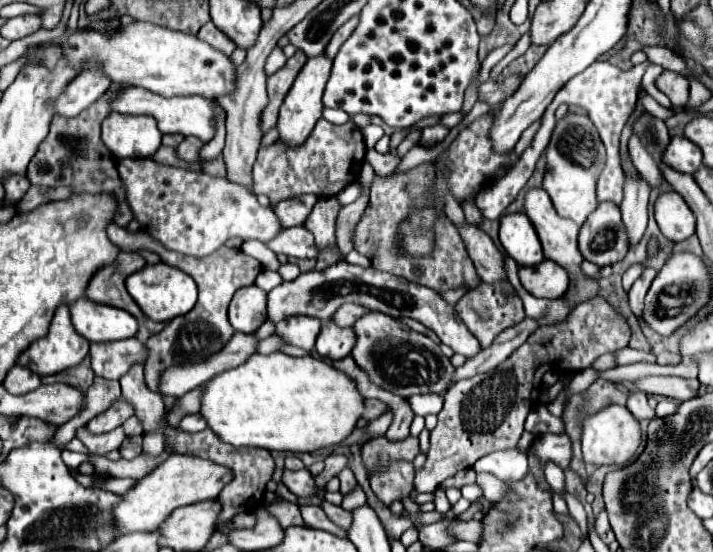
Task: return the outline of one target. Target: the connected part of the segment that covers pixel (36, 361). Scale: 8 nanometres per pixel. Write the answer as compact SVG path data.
M62 304L62 306L56 310L56 314L54 314L54 320L52 320L52 324L50 324L50 332L48 332L44 338L38 338L36 342L32 342L32 344L20 354L18 364L32 368L32 370L34 370L36 374L40 374L40 376L56 374L56 372L62 372L62 370L66 370L66 368L70 368L70 366L80 364L80 362L84 360L84 356L88 354L88 346L90 346L90 342L88 342L86 338L82 338L82 336L74 330L74 326L72 326L72 322L70 322L70 308L68 308L66 304Z

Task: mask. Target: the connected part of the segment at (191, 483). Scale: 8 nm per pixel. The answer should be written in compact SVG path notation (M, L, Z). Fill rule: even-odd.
M172 454L158 468L154 468L150 474L138 480L138 484L130 488L116 506L112 506L116 536L124 536L130 532L152 532L168 518L168 514L174 508L204 500L214 500L216 494L220 494L220 490L230 480L232 480L232 472L224 466L192 456Z

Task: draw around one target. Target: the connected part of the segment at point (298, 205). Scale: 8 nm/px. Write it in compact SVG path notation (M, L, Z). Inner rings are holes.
M306 194L306 196L298 196L298 198L288 198L282 200L274 206L274 214L278 216L282 228L292 228L292 226L302 226L308 218L308 214L312 212L314 204L316 204L316 196Z

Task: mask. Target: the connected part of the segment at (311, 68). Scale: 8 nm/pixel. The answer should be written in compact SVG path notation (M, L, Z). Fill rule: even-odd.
M322 54L318 58L310 58L304 68L300 70L296 82L292 84L292 90L290 94L286 96L282 108L280 108L280 116L278 116L278 142L282 142L284 146L288 148L296 148L296 146L302 146L306 142L306 138L310 136L312 128L316 126L318 118L322 116L322 92L324 92L324 86L328 82L328 76L330 76L330 68L332 68L332 62Z

